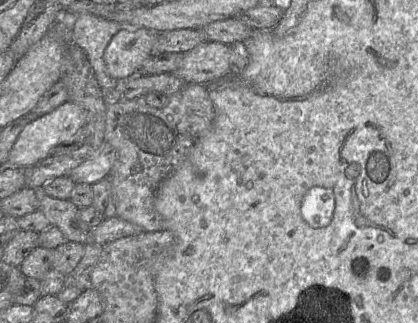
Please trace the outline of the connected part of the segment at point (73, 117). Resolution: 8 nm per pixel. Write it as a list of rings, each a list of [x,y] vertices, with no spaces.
[[[67,100],[53,111],[29,123],[19,134],[8,158],[12,167],[29,167],[45,159],[50,150],[58,144],[73,138],[87,123],[87,113],[80,105]]]

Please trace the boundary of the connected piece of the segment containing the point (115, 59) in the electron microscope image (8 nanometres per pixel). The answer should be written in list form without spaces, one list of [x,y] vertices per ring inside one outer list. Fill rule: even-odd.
[[[146,28],[120,30],[104,52],[109,75],[118,80],[140,74],[144,61],[153,55],[157,34]]]

